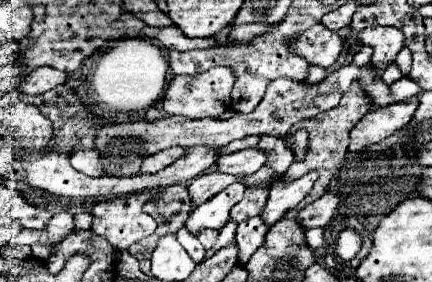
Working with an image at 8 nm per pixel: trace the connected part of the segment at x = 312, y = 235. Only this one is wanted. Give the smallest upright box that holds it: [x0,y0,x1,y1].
[305,227,325,251]

